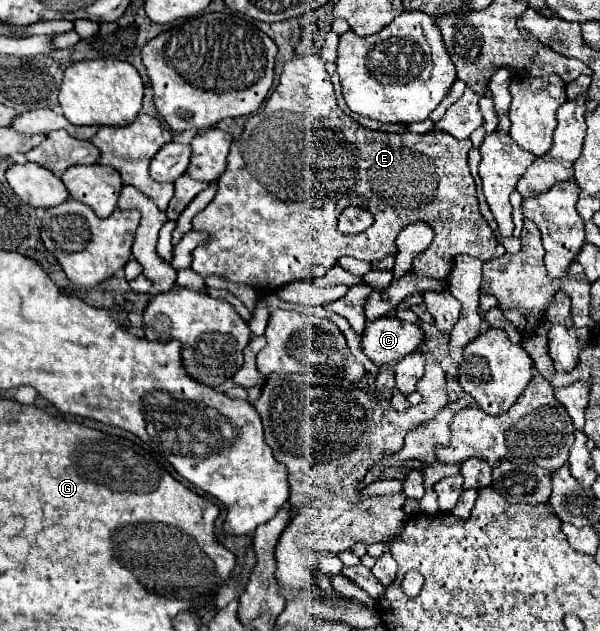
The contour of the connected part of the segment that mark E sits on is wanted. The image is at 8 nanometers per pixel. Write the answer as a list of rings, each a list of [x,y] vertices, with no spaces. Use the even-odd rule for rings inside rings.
[[[315,54],[297,56],[283,66],[279,84],[267,98],[265,106],[249,116],[243,134],[233,140],[227,156],[227,170],[217,182],[219,188],[215,200],[195,216],[193,228],[205,230],[211,240],[193,252],[191,268],[203,278],[215,274],[229,282],[253,286],[255,290],[259,284],[275,284],[275,280],[279,280],[279,268],[275,268],[275,276],[271,276],[271,280],[259,280],[259,276],[255,276],[255,268],[267,268],[267,264],[259,264],[259,240],[263,240],[263,236],[259,236],[259,224],[267,224],[263,216],[267,216],[275,204],[283,204],[283,286],[295,280],[323,276],[323,272],[335,266],[341,256],[375,262],[397,254],[395,238],[413,222],[425,222],[434,232],[429,248],[412,263],[409,272],[413,276],[445,280],[451,274],[453,258],[457,254],[469,254],[483,262],[499,258],[505,254],[505,248],[479,214],[475,182],[467,166],[469,150],[471,140],[457,140],[447,132],[431,130],[427,134],[393,134],[361,126],[339,110],[333,84],[325,70],[325,60]],[[351,204],[365,206],[373,214],[375,222],[365,232],[345,236],[337,230],[337,218],[339,212]],[[251,236],[255,236],[255,256],[251,256]]]

